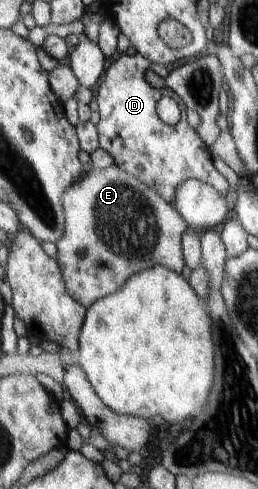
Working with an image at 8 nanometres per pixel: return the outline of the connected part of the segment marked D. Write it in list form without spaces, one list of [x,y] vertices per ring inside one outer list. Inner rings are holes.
[[[137,53],[133,56],[122,54],[119,59],[113,61],[105,69],[105,74],[101,76],[101,84],[97,87],[97,95],[95,95],[95,103],[98,105],[99,113],[99,120],[94,125],[98,135],[98,147],[106,151],[113,158],[114,164],[117,167],[137,178],[144,186],[155,191],[166,202],[171,202],[174,199],[176,186],[189,178],[213,186],[213,189],[216,189],[224,197],[227,189],[229,189],[227,180],[215,170],[209,148],[201,141],[197,132],[188,124],[185,117],[186,107],[181,98],[178,98],[167,86],[157,89],[145,82],[145,71],[153,71],[157,77],[165,79],[168,70],[168,67],[154,64]],[[163,96],[170,97],[181,110],[181,117],[175,125],[165,125],[157,117],[155,106],[157,99]]]

